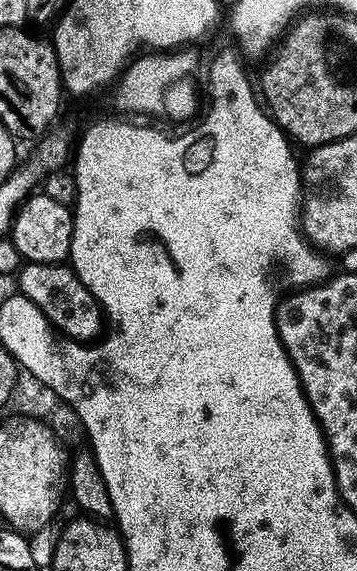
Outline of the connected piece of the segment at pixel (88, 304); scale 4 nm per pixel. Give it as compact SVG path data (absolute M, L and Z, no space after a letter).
M28 263L18 274L19 292L38 306L46 319L63 336L71 337L81 343L92 343L101 336L102 314L100 306L90 295L90 291L80 281L80 276L67 264L47 265L46 263Z

